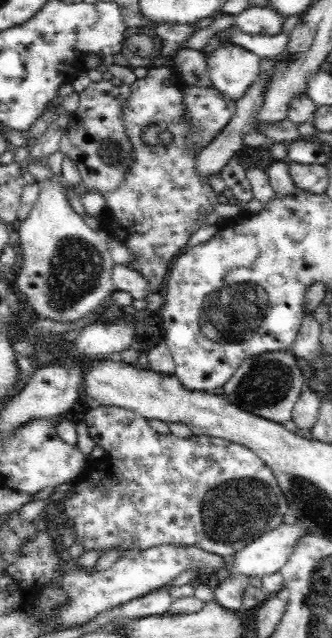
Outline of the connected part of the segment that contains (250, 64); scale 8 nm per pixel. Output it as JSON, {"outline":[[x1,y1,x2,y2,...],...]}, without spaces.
{"outline":[[221,44,203,55,214,88,231,101,242,98,257,79,260,58,242,46]]}

